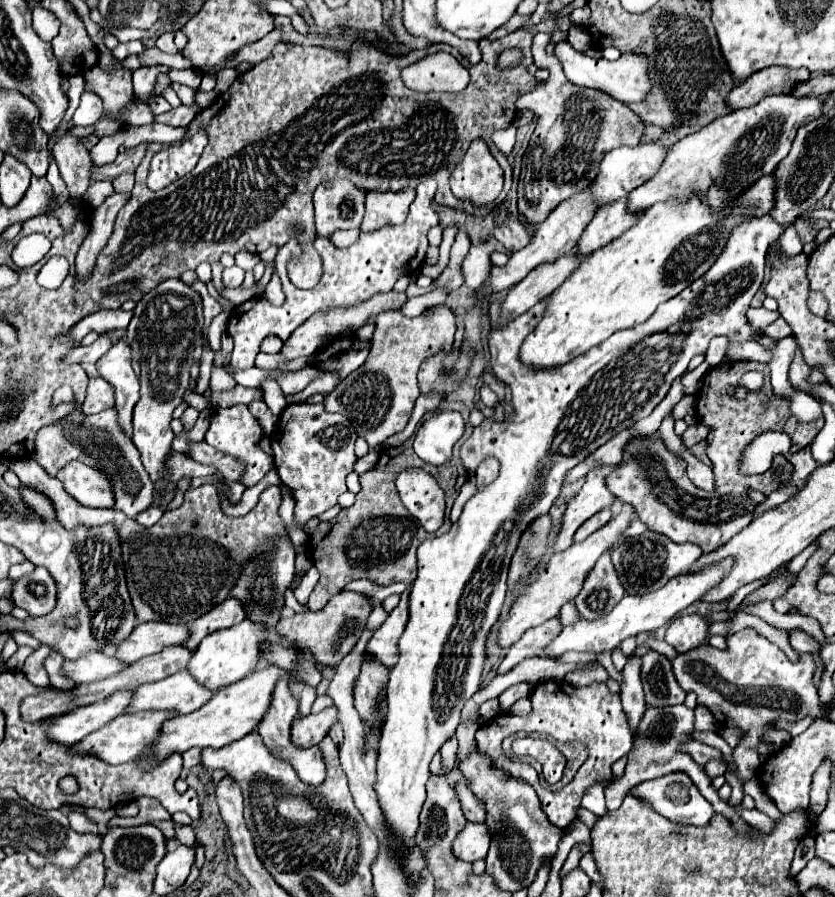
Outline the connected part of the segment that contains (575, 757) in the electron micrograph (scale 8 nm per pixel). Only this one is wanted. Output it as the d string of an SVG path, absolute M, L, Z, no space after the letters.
M555 742L555 746L565 754L565 758L567 758L567 768L565 768L565 772L563 772L563 778L555 784L555 786L551 786L553 790L559 790L559 788L563 788L565 784L569 784L571 780L573 780L573 776L575 776L575 772L579 770L579 766L585 762L585 748L581 746L581 744L559 744L559 742Z

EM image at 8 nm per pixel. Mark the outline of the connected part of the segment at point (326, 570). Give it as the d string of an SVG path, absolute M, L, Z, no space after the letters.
M465 420L465 431L461 440L455 444L453 458L449 464L443 466L431 466L423 462L413 451L413 441L415 434L409 440L405 440L401 446L395 448L383 448L379 462L373 470L365 472L359 476L361 480L361 492L355 498L355 504L351 508L343 508L335 520L331 520L331 528L321 524L309 540L309 552L313 556L313 564L317 566L321 578L317 586L313 588L309 596L309 610L317 612L321 610L331 596L341 592L347 582L357 580L357 578L369 578L377 584L393 584L393 582L403 582L407 586L413 584L417 576L417 546L425 540L425 530L417 528L417 532L411 536L411 516L405 506L401 506L401 498L395 488L395 480L399 472L407 468L421 468L429 472L441 490L445 492L447 498L447 512L453 506L459 486L463 480L467 480L467 472L461 464L460 448L463 440L467 440L473 432L473 426L469 420Z

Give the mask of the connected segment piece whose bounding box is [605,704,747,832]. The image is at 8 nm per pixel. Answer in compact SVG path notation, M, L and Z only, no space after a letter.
M681 704L681 706L647 706L645 716L641 718L641 728L637 728L637 740L633 740L633 748L627 754L625 774L621 778L613 780L613 784L609 784L609 788L605 788L607 809L614 811L619 808L625 794L631 788L635 788L637 784L645 782L645 780L659 778L659 776L669 774L669 772L685 772L695 782L695 786L701 790L701 794L711 802L713 810L721 812L733 824L735 830L743 832L747 828L743 818L737 816L735 810L727 802L721 802L721 798L717 796L717 790L711 786L711 778L705 774L703 766L695 764L695 760L689 754L681 752L681 748L679 748L683 742L693 740L693 732L695 732L695 728L693 728L693 710L687 708L685 704Z

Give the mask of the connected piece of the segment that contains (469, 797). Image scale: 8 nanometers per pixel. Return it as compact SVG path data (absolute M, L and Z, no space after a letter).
M459 784L457 794L459 794L459 800L461 800L461 808L463 808L465 818L469 822L485 822L485 806L473 796L473 792L469 792L469 786Z

